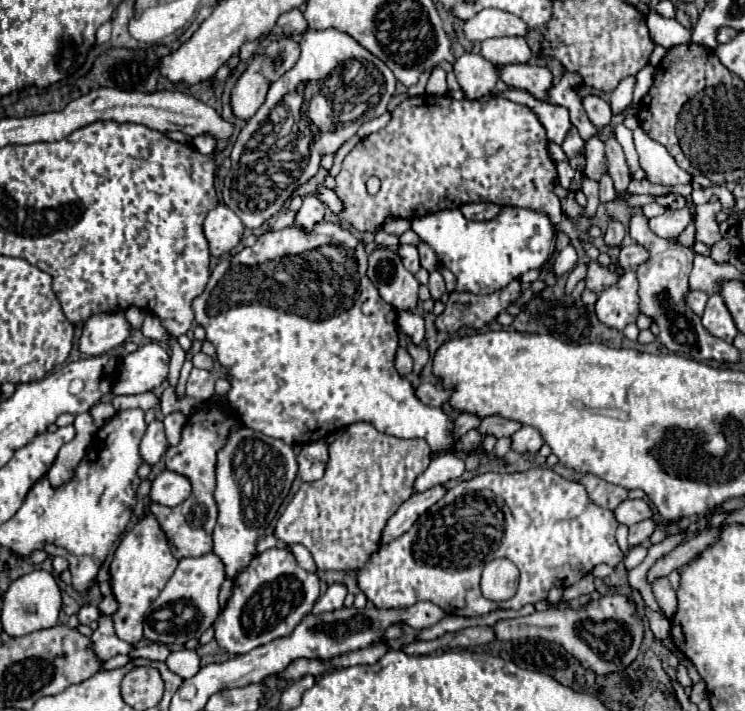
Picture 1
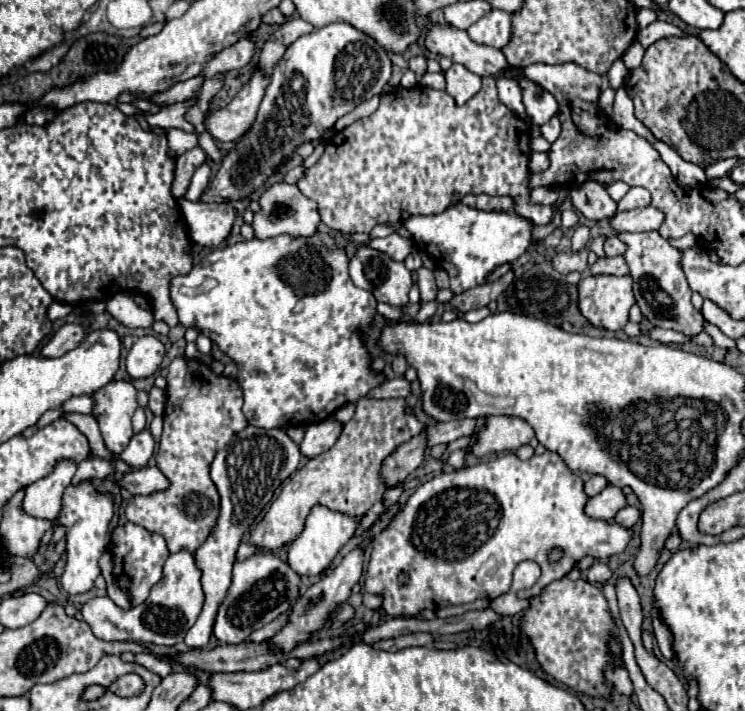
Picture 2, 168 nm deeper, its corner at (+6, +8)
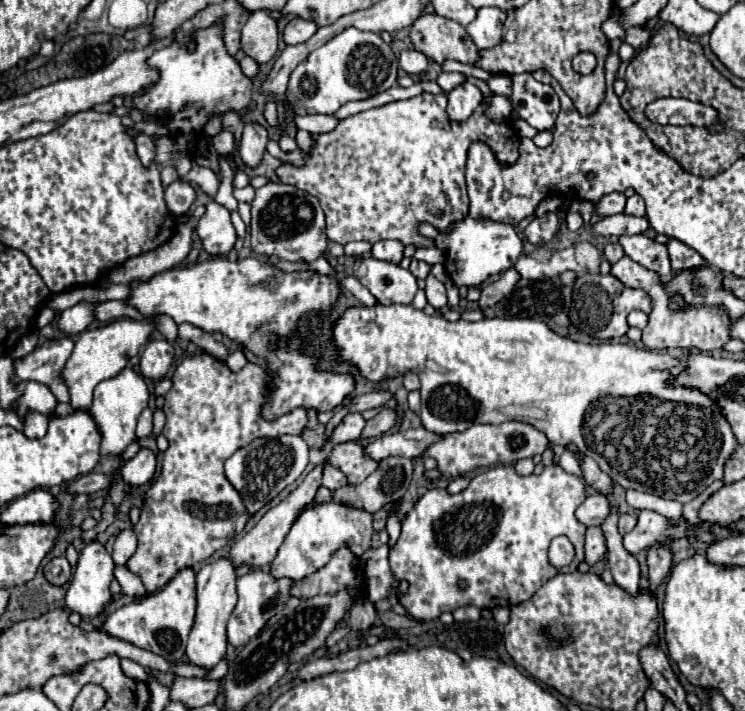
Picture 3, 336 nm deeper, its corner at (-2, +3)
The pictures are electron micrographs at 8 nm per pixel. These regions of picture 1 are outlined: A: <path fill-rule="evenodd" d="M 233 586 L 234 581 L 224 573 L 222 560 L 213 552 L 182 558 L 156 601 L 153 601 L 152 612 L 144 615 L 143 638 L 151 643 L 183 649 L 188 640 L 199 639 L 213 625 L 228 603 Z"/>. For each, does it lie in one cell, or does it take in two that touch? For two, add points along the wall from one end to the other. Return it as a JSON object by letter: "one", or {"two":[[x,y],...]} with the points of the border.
{"A":{"two":[[226,576],[217,593],[217,603],[221,610]]}}

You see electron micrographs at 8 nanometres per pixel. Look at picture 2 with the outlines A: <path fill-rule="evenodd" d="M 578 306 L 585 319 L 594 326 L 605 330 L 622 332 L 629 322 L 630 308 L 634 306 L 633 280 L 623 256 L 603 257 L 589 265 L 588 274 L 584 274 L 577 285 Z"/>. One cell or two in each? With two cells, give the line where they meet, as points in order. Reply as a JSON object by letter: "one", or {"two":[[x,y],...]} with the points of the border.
{"A":{"two":[[588,274],[608,274],[628,275]]}}

